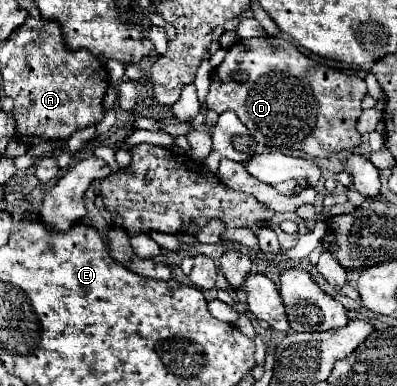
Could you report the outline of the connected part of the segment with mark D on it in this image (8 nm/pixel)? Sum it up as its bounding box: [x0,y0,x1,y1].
[206,37,366,157]

